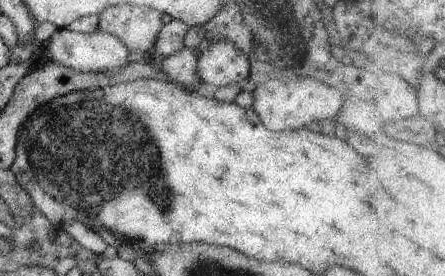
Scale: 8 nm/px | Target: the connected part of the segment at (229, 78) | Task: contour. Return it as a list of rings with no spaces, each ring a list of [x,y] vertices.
[[[213,40],[209,44],[204,44],[201,56],[197,58],[197,74],[202,82],[213,84],[218,88],[229,84],[244,84],[250,76],[251,63],[249,59],[231,40]]]

